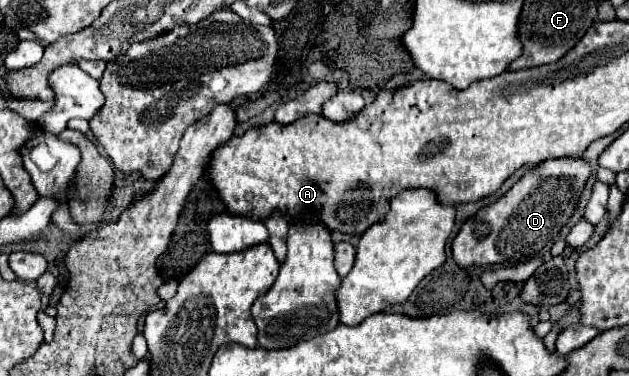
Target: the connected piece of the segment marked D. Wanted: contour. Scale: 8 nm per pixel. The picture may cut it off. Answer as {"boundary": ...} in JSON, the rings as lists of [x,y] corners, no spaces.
{"boundary":[[[548,159],[534,169],[528,169],[512,189],[496,203],[480,209],[470,217],[452,241],[452,257],[460,267],[508,263],[520,265],[544,253],[570,221],[576,211],[576,201],[590,175],[590,165],[584,159]]]}

